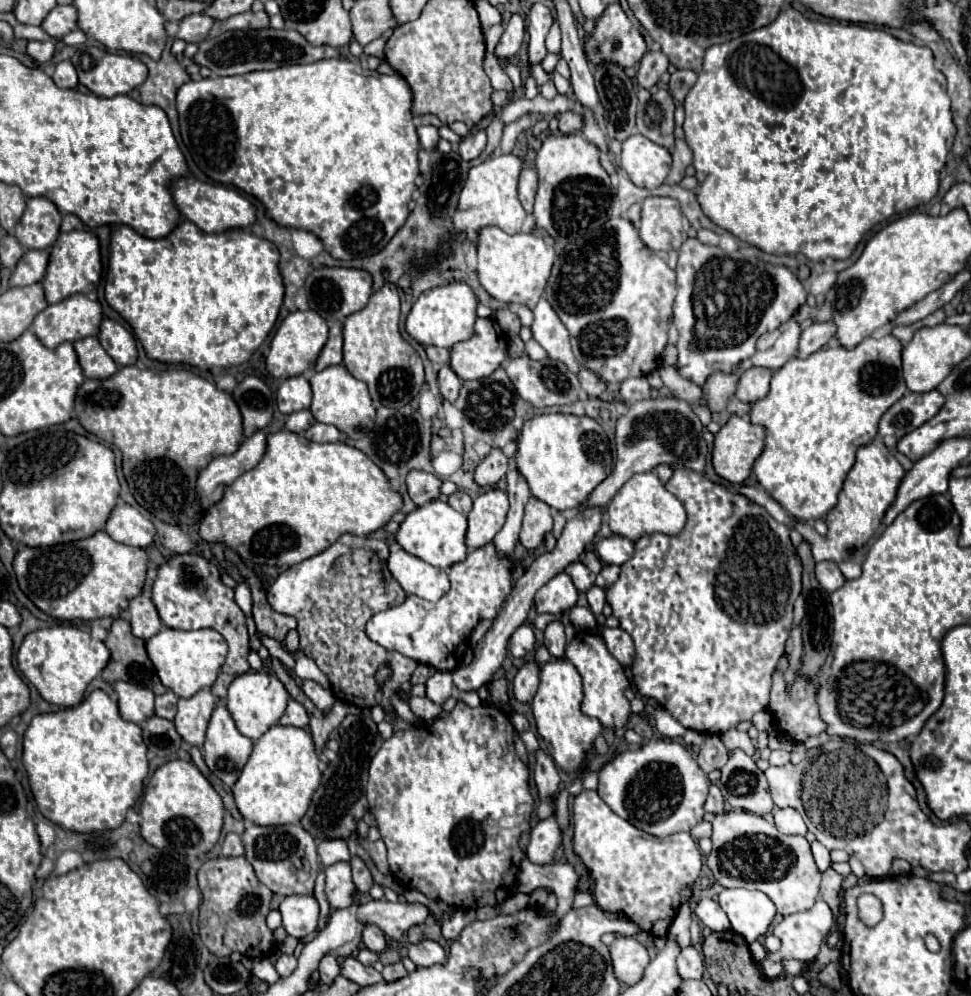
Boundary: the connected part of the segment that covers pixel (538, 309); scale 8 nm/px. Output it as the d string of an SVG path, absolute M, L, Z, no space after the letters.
M541 298L537 302L537 306L533 308L535 320L533 320L533 338L549 352L551 358L561 360L571 372L579 372L579 362L575 360L573 352L571 352L571 344L569 344L569 332L563 326L563 322L559 320L557 312L549 306L549 302L545 298Z

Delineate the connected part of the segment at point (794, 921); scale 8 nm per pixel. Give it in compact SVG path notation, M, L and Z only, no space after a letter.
M817 900L813 904L813 908L809 908L805 912L797 912L797 914L785 916L783 922L781 924L775 924L775 928L773 928L773 934L777 938L781 938L781 948L775 954L769 954L769 958L765 962L761 962L763 974L767 978L777 978L779 974L783 974L785 970L783 970L783 966L781 966L779 960L797 958L797 960L803 960L803 962L813 962L817 958L819 946L827 938L831 926L833 926L833 914L831 914L831 908L823 900Z

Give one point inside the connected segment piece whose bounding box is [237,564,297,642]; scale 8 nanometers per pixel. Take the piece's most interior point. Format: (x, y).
(271, 623)

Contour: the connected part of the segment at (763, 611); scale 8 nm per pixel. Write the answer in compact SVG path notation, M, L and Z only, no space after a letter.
M685 468L673 470L673 476L665 484L665 488L683 502L685 512L687 512L685 528L681 530L679 536L651 534L651 536L643 536L641 540L637 540L633 558L621 566L619 580L611 588L607 588L607 602L613 608L613 616L619 618L621 628L635 642L637 656L635 656L635 664L631 668L631 674L633 674L637 692L645 698L657 700L659 706L663 706L681 726L685 726L689 730L697 730L703 734L723 734L731 728L737 728L739 722L751 720L751 716L755 712L767 708L769 690L771 690L771 674L773 674L779 658L783 656L785 640L793 626L793 602L801 594L801 560L797 556L795 546L789 540L789 528L785 524L775 522L775 518L769 516L763 506L751 502L749 498L729 492L725 486L715 484L715 482L707 480L703 474L685 470Z

